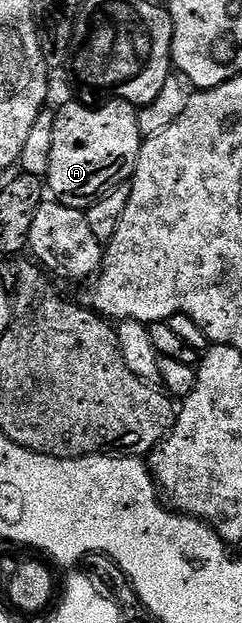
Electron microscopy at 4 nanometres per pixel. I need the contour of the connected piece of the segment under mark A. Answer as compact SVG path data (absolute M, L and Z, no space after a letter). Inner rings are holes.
M106 101L103 107L66 103L57 108L52 129L52 161L44 177L55 200L77 211L86 211L121 183L134 178L144 142L138 128L138 111L130 103Z

